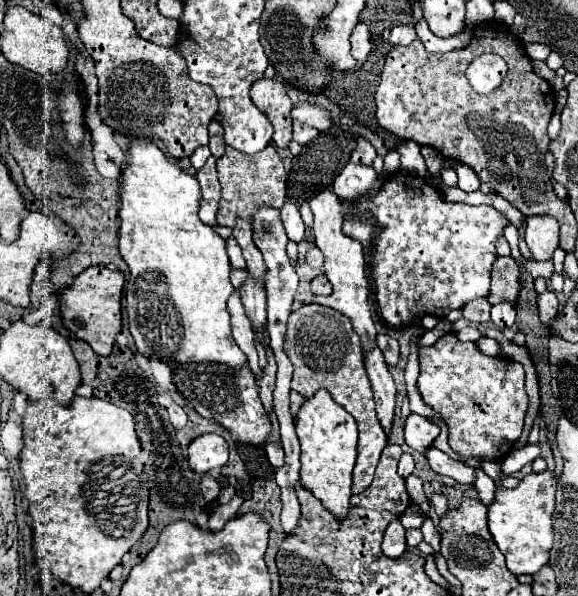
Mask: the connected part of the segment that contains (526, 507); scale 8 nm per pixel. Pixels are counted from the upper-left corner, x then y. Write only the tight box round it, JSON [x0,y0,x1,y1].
[480,460,556,575]

